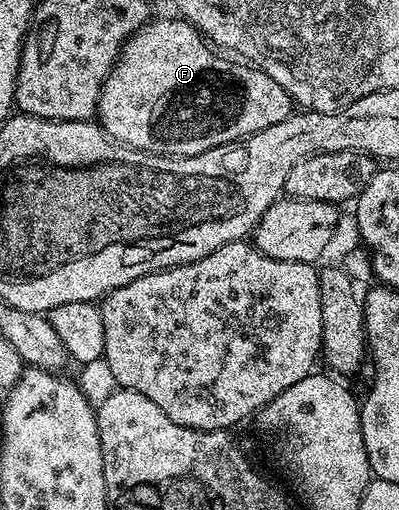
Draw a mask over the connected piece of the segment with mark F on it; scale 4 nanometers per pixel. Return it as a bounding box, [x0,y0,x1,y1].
[96,16,295,158]

